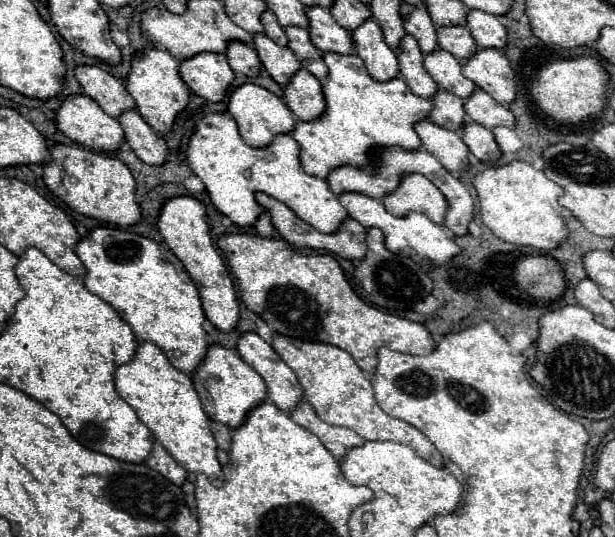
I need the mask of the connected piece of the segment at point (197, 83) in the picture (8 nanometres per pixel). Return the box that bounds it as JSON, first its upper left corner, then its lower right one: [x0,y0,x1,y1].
[180,52,234,102]

